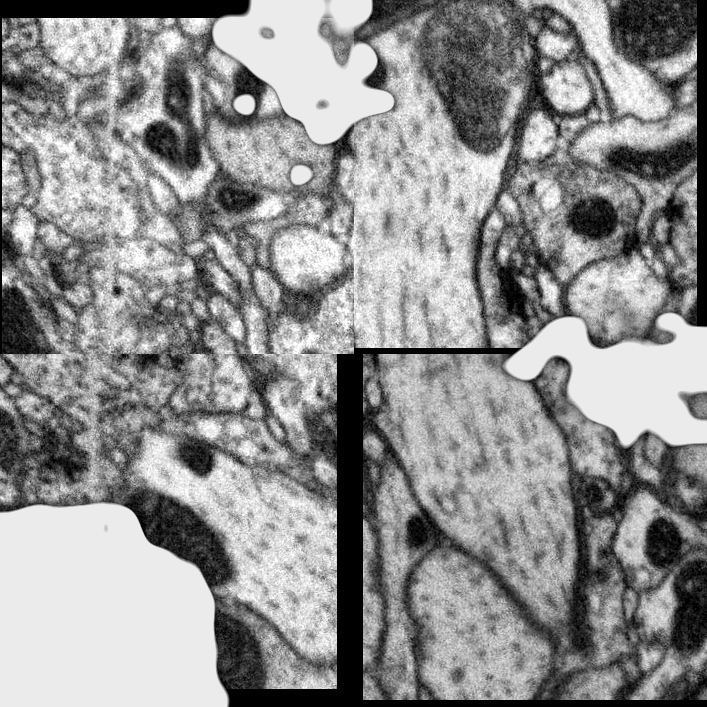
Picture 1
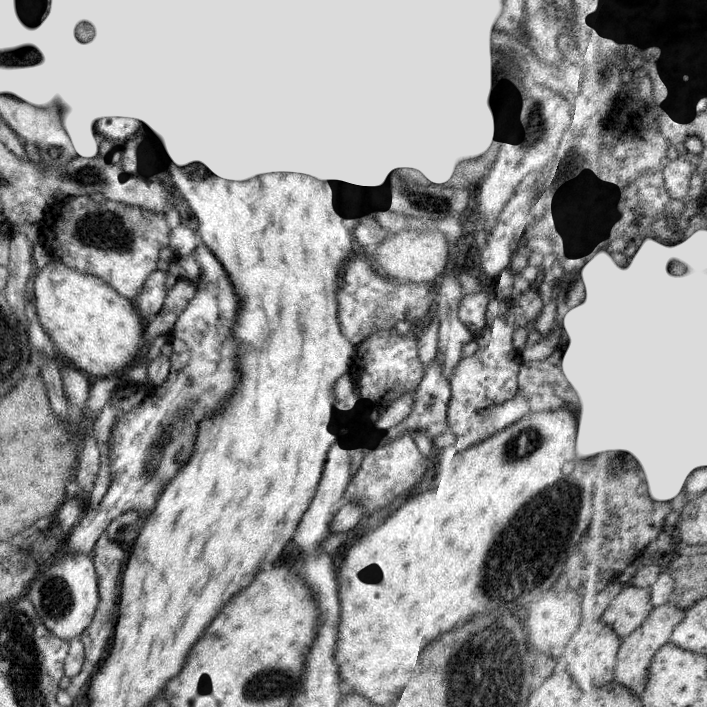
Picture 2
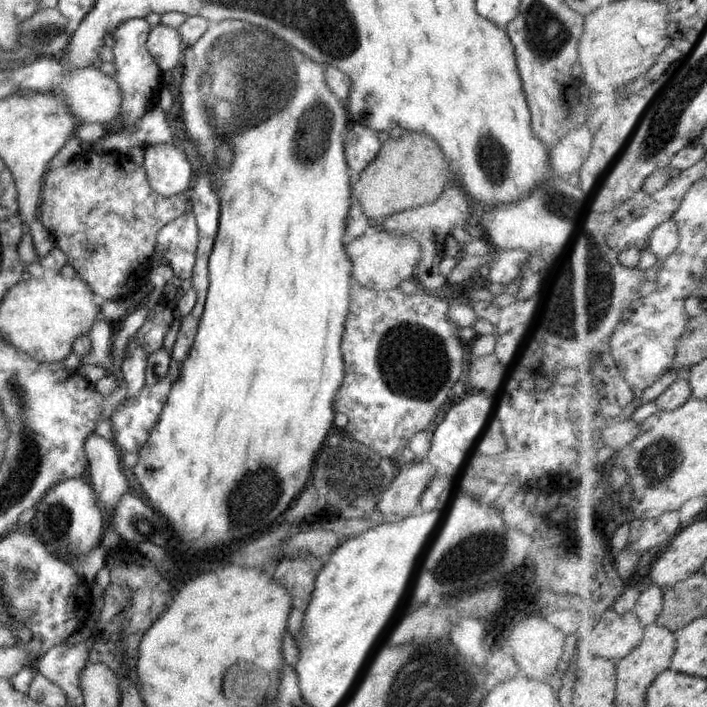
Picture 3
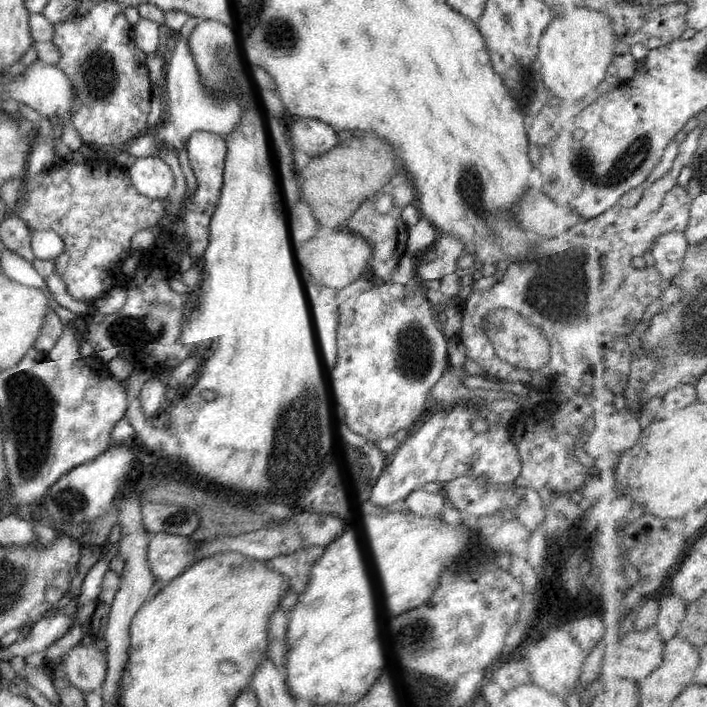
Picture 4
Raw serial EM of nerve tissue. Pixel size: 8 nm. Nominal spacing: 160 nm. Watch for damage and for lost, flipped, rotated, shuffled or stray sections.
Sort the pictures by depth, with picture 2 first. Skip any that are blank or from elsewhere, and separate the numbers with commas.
2, 1, 3, 4

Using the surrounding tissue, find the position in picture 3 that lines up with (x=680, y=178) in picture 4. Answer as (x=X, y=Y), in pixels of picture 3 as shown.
(x=706, y=164)

